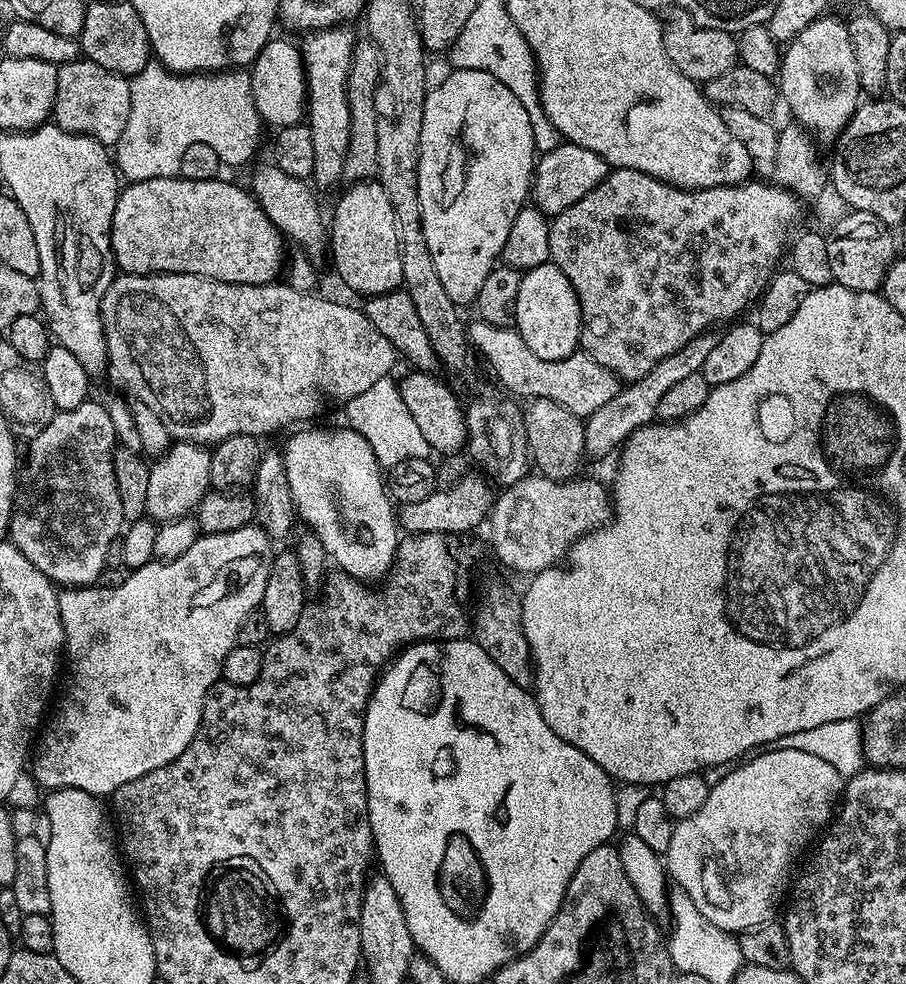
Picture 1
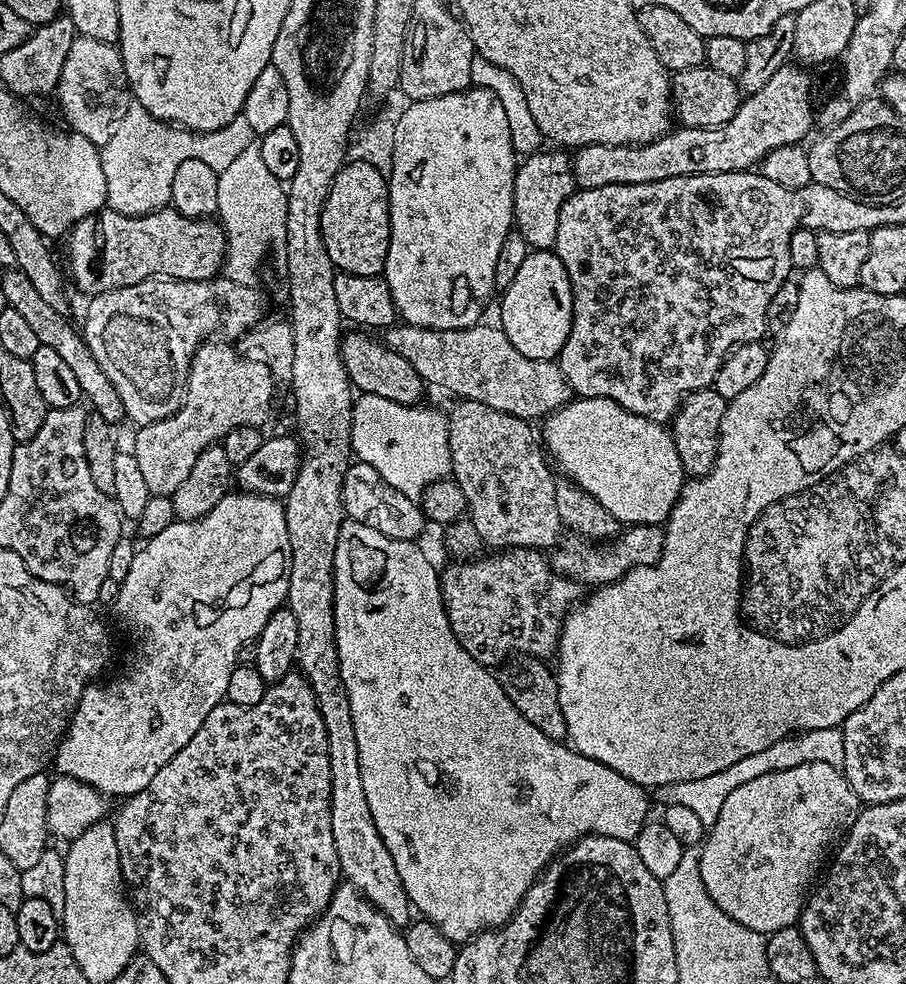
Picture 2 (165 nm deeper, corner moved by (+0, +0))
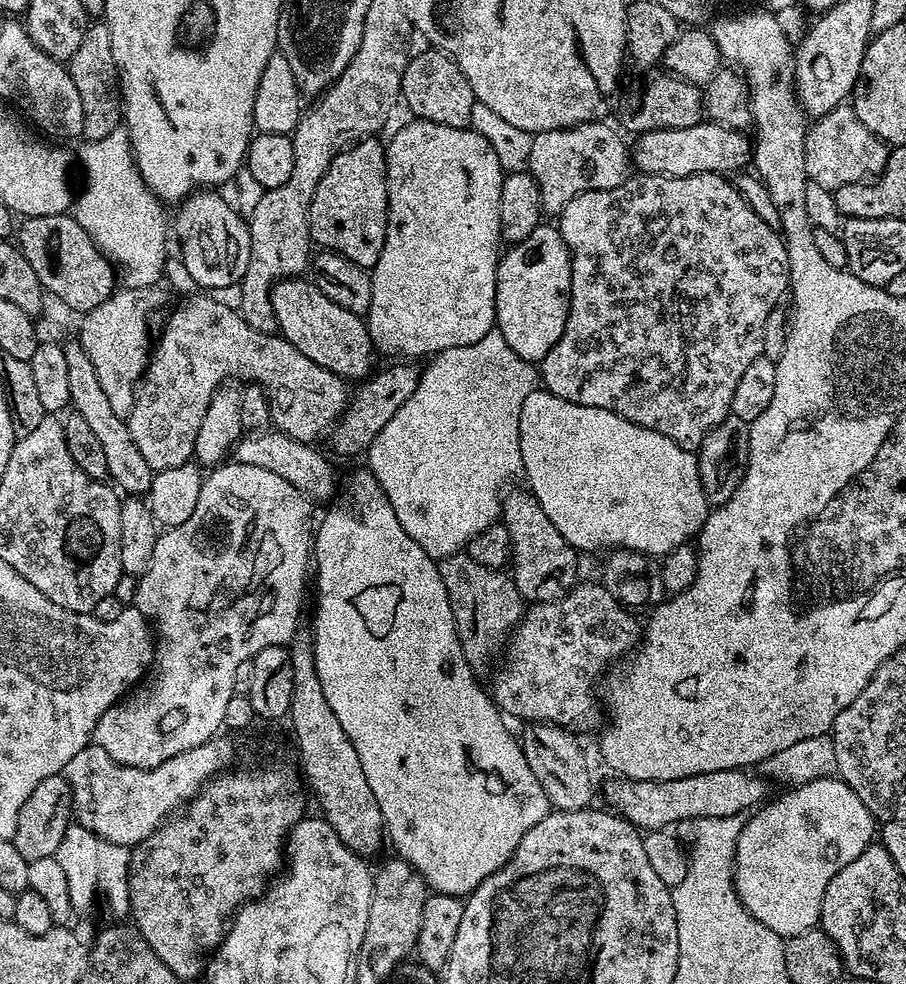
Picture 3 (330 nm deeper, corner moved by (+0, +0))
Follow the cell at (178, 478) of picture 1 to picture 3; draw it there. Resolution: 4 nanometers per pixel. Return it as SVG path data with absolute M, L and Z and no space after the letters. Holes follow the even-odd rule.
M196 294L200 296L188 296L184 301L181 302L180 305L177 306L176 309L173 310L172 313L168 316L168 321L164 324L164 329L160 332L160 341L155 341L154 347L150 352L150 359L148 361L148 369L145 370L143 376L140 377L140 383L136 390L136 405L132 407L132 413L126 418L128 422L128 429L130 430L130 438L134 438L134 446L138 446L138 451L141 452L142 455L145 456L146 462L150 462L150 466L152 467L153 473L161 472L162 470L171 470L173 466L182 466L183 464L189 463L193 459L192 451L194 450L194 438L198 438L198 426L202 426L202 418L206 415L206 406L210 406L210 402L212 401L212 395L216 393L221 384L225 383L229 378L236 378L232 376L241 376L244 379L244 382L251 382L254 384L259 384L261 388L264 389L267 397L268 397L268 405L270 406L270 418L272 419L271 427L275 429L277 432L281 432L282 434L286 434L290 438L294 438L295 440L301 440L303 444L312 444L316 442L316 439L319 438L320 435L327 433L329 429L335 425L336 421L340 419L344 414L344 409L348 407L350 403L350 391L348 392L349 385L346 383L344 377L339 376L338 374L334 374L330 370L326 370L322 366L318 366L318 362L310 362L310 358L306 358L306 354L302 354L302 350L294 350L294 346L290 346L290 342L286 342L284 337L279 334L273 334L270 332L259 332L258 330L254 330L254 326L250 326L240 315L239 311L231 303L225 302L223 300L219 300L215 295L212 294Z

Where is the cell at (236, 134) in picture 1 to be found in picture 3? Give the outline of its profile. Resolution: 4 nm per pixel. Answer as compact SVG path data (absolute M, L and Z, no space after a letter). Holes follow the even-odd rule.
M121 126L110 130L106 138L90 140L78 156L78 164L84 167L84 189L79 189L74 200L74 215L78 226L90 234L90 238L109 260L117 265L128 264L122 272L122 284L126 288L150 288L159 285L164 272L164 243L170 240L170 220L164 217L165 205L146 186L132 156L132 146L128 142L128 130Z

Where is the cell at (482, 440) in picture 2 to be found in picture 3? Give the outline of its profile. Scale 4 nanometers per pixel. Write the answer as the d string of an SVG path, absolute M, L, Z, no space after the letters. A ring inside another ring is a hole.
M509 491L502 500L502 523L506 526L512 543L510 575L525 601L558 600L577 583L578 553L570 546L570 542L566 542L566 538L562 538L562 534L558 534L554 522L546 518L546 510L542 510L531 491L523 491Z

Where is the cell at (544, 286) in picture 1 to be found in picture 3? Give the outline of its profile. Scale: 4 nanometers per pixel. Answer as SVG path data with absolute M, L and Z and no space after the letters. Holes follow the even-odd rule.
M541 222L534 234L522 238L522 242L511 245L501 255L496 265L496 323L495 327L506 338L510 350L518 354L518 358L539 362L554 350L554 342L562 338L562 330L566 330L568 307L572 301L572 256L568 252L566 242L562 238L559 227Z

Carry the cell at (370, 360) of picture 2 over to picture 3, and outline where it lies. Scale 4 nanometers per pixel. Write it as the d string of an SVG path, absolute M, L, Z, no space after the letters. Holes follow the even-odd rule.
M311 279L279 280L272 287L272 305L279 335L290 342L294 350L302 350L310 362L318 362L318 366L344 377L348 382L363 381L373 371L374 349L365 317L342 310L338 302L330 302L330 298L326 298Z

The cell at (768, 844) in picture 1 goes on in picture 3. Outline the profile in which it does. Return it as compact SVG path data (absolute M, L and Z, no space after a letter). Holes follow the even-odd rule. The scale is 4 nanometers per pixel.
M835 775L823 776L805 784L789 787L781 792L784 793L777 800L770 801L771 799L769 799L767 803L757 807L745 819L742 826L742 834L738 834L736 865L732 868L732 881L736 883L736 893L744 909L754 918L758 918L758 922L762 922L762 926L774 930L774 934L787 938L794 934L802 934L806 930L819 925L822 898L826 894L826 886L830 886L830 878L834 878L834 874L838 874L838 870L842 870L842 866L846 866L846 862L854 862L854 858L858 858L858 854L862 854L862 850L866 850L868 845L873 843L874 837L878 832L878 821L876 817L870 814L870 810L866 810L866 802L862 802L862 798L858 798L858 794L854 794L854 790L850 790L850 786L845 780L839 779Z

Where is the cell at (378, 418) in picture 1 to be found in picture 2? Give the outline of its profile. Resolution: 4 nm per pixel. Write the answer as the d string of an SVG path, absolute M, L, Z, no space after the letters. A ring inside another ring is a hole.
M377 396L355 397L352 405L352 450L355 459L361 464L374 466L378 474L394 490L413 498L424 495L424 491L434 482L445 479L452 471L452 454L450 450L450 438L448 437L448 418L442 411L436 408L424 408L414 404L399 404L390 402L390 398L378 398Z

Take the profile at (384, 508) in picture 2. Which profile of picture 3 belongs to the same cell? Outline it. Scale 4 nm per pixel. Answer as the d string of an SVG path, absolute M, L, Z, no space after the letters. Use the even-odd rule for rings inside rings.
M275 430L241 435L236 441L234 460L235 463L246 466L262 466L262 470L270 470L278 474L278 478L286 478L286 482L302 490L313 502L328 500L336 492L336 472L316 446L303 444L301 440L295 440Z

